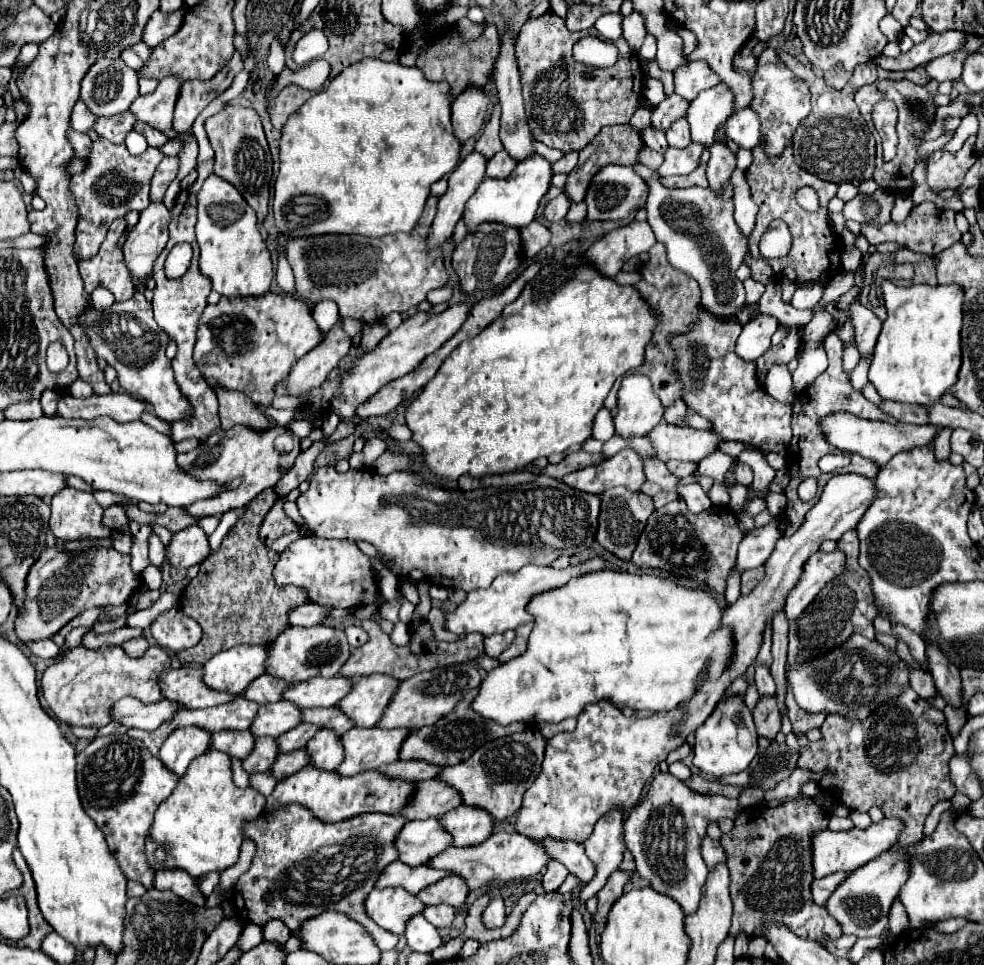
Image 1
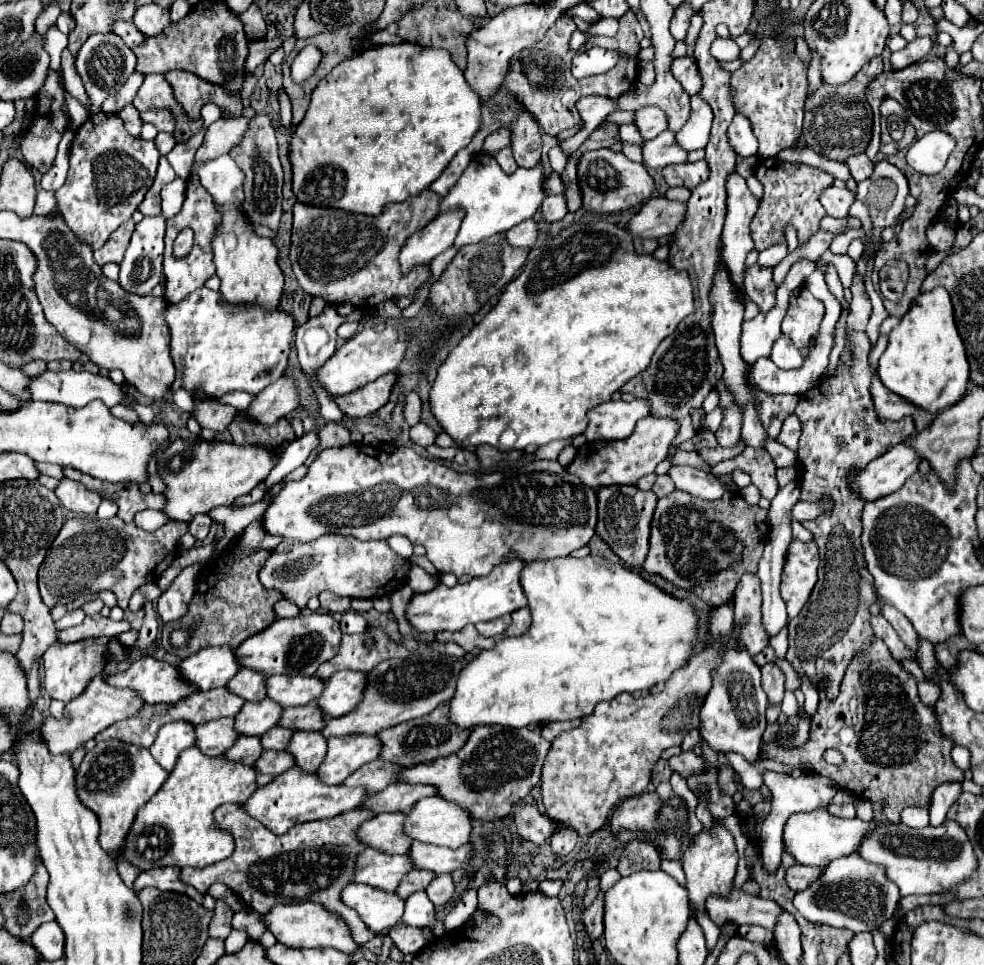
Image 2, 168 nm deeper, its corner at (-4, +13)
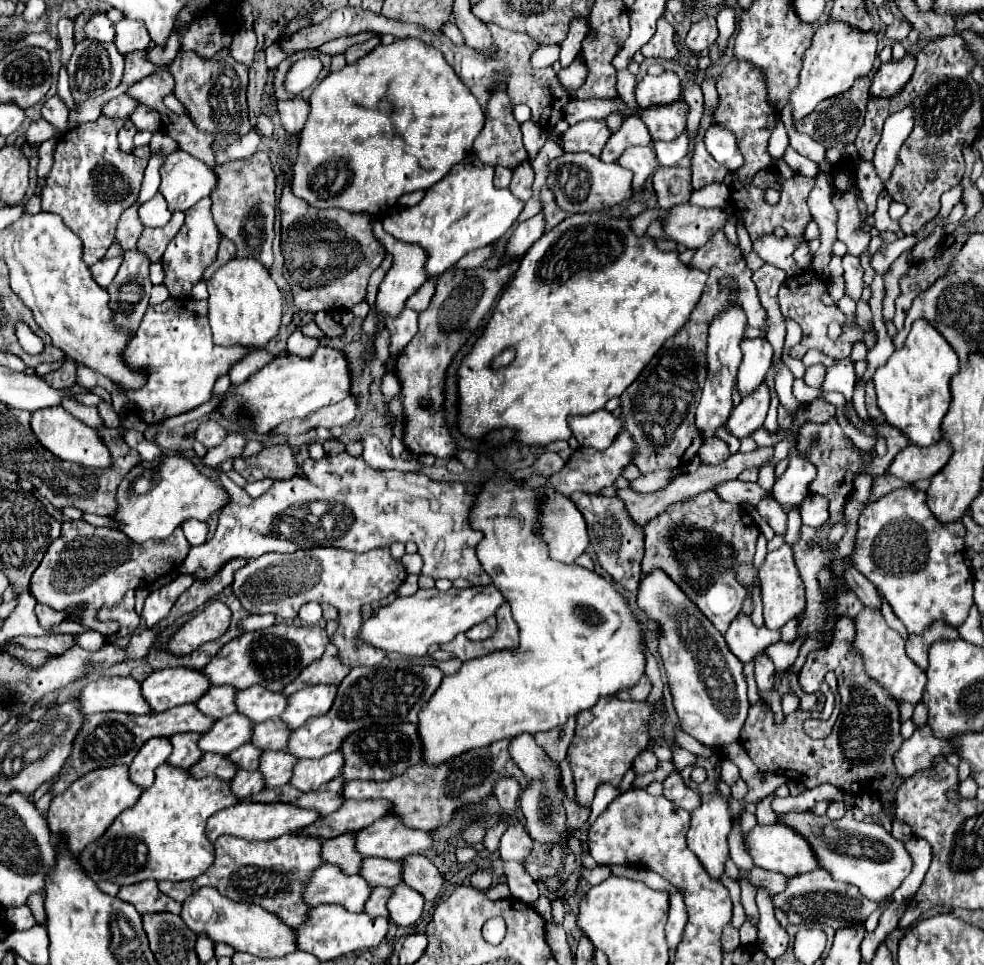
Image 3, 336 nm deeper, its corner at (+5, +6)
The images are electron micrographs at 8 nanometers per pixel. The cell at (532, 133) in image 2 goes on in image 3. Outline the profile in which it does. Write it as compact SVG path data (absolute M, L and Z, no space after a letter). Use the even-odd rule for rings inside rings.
M525 161L525 163L521 163L521 165L513 171L513 181L511 181L511 185L509 185L509 191L511 191L517 199L521 199L521 201L529 201L531 195L533 195L531 185L533 185L533 167L531 167L529 161Z

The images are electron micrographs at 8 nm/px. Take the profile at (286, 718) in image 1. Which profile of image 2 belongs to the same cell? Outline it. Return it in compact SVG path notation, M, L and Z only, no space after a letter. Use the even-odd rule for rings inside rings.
M270 698L246 702L236 716L236 730L244 736L262 736L278 724L282 710L284 708L278 706L278 702L270 702Z

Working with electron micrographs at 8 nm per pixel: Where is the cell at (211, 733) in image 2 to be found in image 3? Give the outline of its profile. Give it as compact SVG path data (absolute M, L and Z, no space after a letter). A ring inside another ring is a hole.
M179 733L173 735L169 741L173 745L173 753L169 755L167 763L173 767L181 767L181 769L189 769L197 759L201 759L201 751L197 747L201 733Z

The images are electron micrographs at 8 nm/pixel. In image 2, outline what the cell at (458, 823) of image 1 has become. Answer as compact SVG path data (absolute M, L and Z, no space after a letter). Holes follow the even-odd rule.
M442 796L422 798L408 814L406 834L414 840L460 848L470 840L472 818L456 802L446 802Z

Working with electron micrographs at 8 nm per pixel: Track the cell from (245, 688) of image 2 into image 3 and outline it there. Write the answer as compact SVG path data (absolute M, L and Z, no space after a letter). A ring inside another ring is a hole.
M221 685L221 687L211 687L205 691L205 695L201 695L197 701L195 701L195 707L211 717L211 719L221 719L221 717L227 717L235 711L235 705L233 705L233 697L235 697L235 689L231 685Z

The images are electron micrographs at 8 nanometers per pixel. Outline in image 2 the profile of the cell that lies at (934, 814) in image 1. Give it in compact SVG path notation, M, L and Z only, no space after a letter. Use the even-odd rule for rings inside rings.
M906 808L902 812L902 824L910 828L924 828L928 824L928 810L924 808Z

